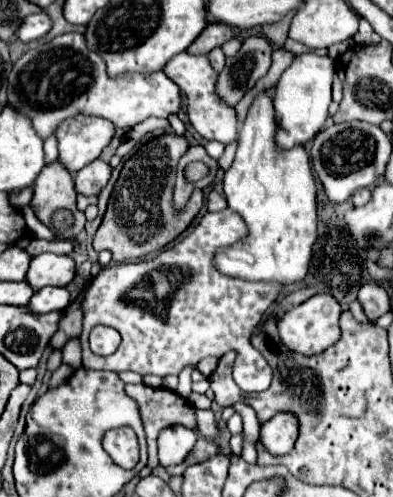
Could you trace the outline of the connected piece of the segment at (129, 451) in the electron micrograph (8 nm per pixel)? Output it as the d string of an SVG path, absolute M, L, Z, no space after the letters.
M112 429L102 437L102 445L106 453L122 467L122 469L134 469L138 463L138 441L132 429Z

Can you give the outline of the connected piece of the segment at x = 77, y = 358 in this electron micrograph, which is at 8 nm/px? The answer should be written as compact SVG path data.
M72 339L64 345L62 349L62 355L64 355L64 363L70 365L72 369L80 369L82 367L82 353L80 353L80 341L78 339Z

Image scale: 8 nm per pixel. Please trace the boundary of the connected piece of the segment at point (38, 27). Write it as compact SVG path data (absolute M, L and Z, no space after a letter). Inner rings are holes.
M46 11L38 13L38 15L30 15L24 19L22 27L18 29L16 37L24 43L30 43L30 41L36 41L40 37L44 37L48 31L52 29L52 19L48 17Z

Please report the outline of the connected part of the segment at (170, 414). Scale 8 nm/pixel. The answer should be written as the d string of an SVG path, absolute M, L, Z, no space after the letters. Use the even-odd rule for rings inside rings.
M126 385L126 393L138 403L148 441L148 467L158 465L156 439L158 433L176 423L196 429L196 417L182 397L168 389L152 389L148 385Z

